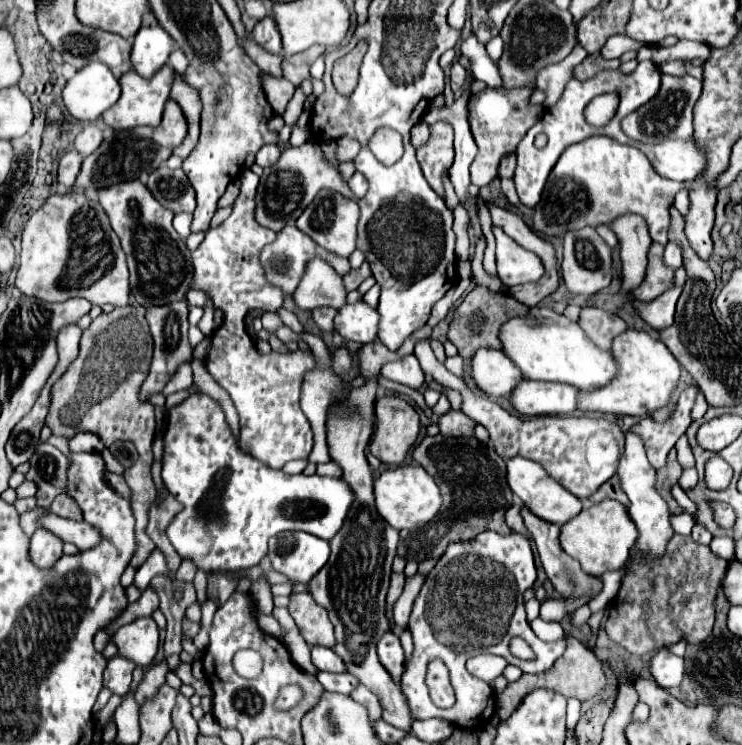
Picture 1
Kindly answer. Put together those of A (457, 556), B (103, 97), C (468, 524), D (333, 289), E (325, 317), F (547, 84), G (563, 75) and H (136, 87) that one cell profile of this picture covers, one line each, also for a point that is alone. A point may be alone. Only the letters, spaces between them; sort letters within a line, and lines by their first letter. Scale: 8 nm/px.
A
B
C
D
E
F G
H

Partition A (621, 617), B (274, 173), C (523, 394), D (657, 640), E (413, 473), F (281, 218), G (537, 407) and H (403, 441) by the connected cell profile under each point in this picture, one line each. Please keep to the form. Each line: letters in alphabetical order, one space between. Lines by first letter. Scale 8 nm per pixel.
A D
B F
C G
E
H

